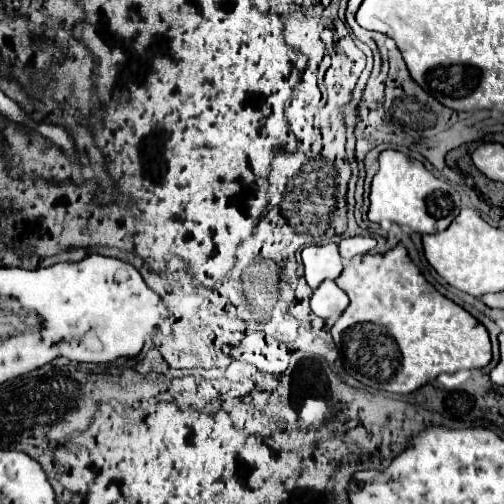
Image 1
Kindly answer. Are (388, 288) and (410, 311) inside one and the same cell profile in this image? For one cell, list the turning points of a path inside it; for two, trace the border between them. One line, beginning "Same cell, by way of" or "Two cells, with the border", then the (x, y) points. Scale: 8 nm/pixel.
Same cell, by way of (397, 298)

